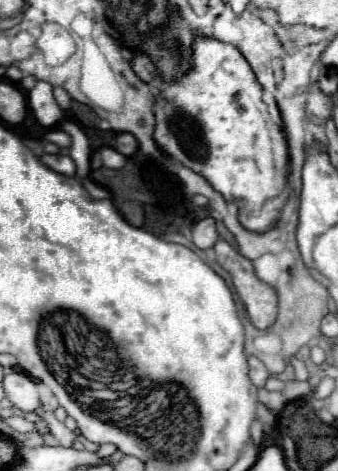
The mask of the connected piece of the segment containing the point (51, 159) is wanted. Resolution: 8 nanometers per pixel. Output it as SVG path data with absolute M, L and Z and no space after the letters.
M42 155L42 163L48 165L50 169L54 169L60 175L74 175L76 173L76 165L68 155Z

